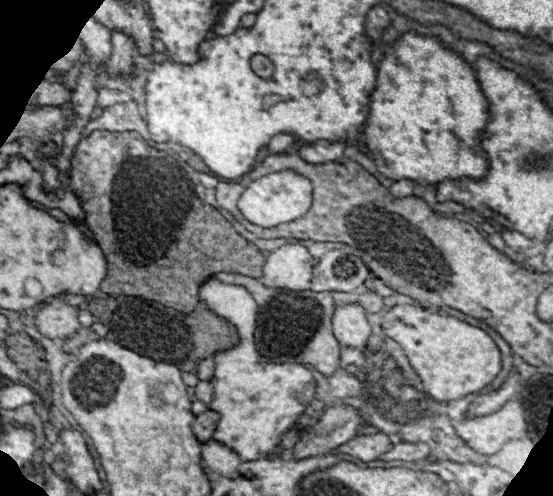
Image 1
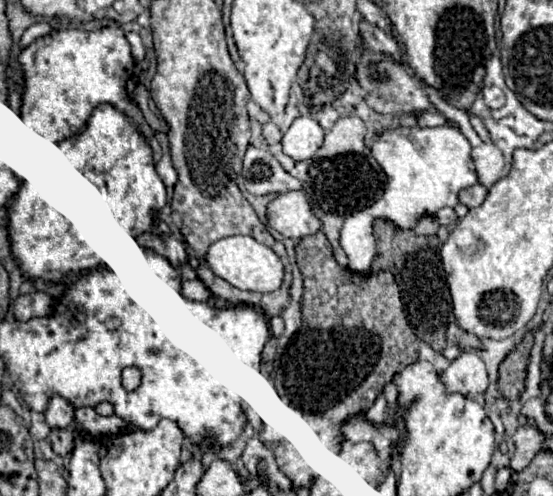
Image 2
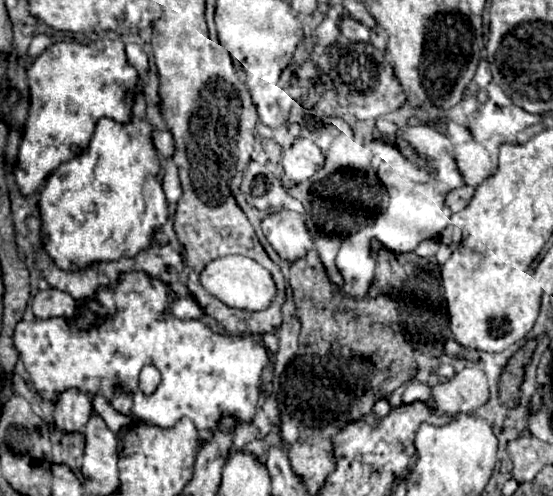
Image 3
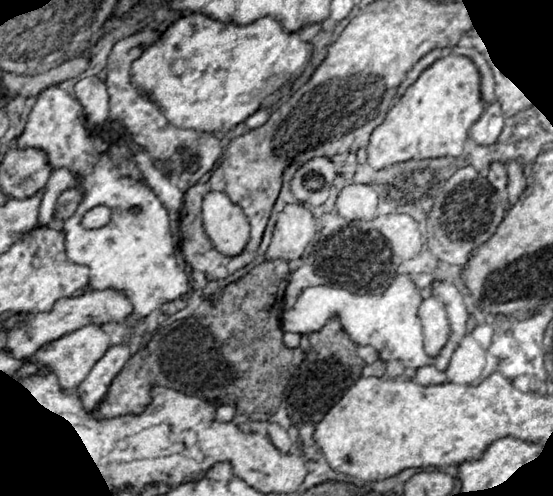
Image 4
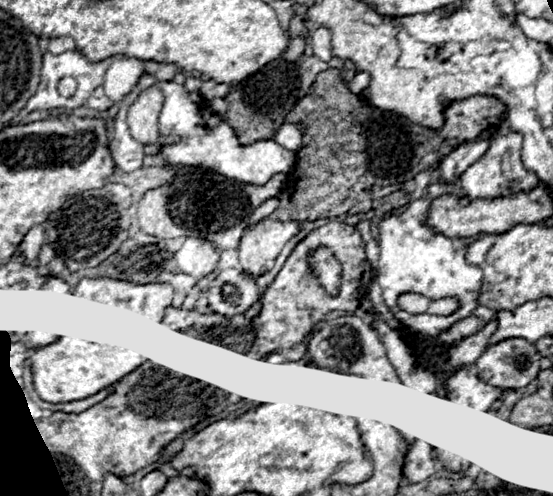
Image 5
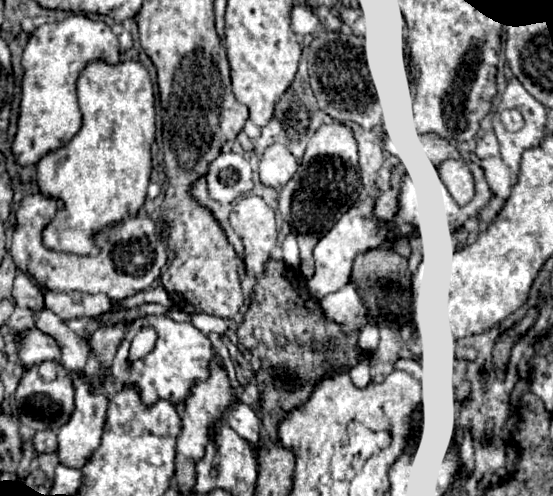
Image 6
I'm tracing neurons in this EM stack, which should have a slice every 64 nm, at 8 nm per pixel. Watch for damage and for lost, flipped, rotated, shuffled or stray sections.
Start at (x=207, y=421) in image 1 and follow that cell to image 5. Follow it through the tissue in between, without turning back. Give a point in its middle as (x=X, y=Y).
(x=161, y=69)

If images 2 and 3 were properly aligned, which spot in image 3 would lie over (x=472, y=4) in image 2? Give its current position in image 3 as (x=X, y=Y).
(x=459, y=1)

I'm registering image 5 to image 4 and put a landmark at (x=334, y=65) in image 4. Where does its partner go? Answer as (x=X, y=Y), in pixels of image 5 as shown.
(x=177, y=429)

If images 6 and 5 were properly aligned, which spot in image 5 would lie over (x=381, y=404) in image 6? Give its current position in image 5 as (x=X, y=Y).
(x=369, y=52)

